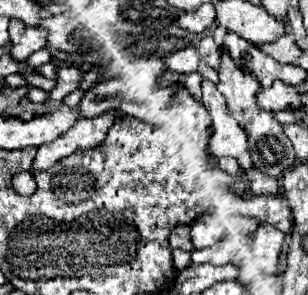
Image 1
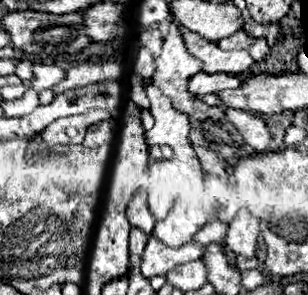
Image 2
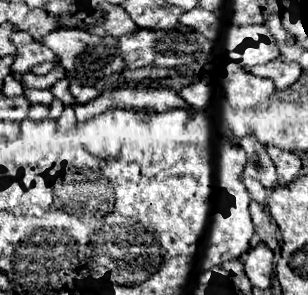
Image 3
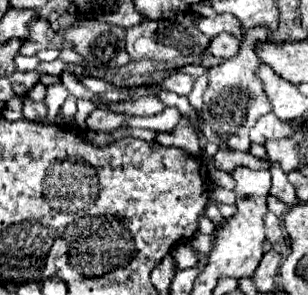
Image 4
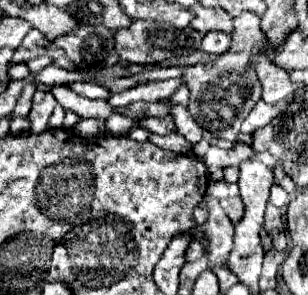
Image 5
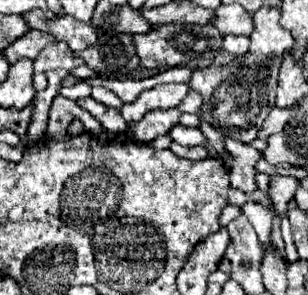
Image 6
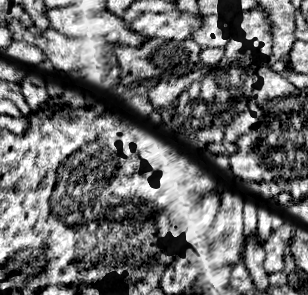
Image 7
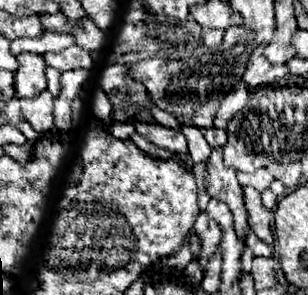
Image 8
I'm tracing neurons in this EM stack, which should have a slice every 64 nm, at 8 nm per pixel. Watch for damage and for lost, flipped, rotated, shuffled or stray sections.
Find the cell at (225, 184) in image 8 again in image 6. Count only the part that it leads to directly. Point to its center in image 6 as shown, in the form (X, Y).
(242, 174)

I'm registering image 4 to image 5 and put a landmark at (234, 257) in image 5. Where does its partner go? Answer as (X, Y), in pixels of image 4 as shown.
(233, 261)

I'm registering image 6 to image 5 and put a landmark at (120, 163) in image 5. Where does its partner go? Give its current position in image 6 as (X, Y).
(140, 173)

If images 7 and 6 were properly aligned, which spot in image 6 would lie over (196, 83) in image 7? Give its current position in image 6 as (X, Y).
(227, 78)

